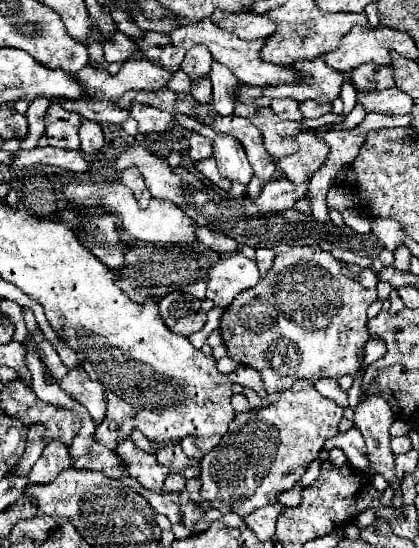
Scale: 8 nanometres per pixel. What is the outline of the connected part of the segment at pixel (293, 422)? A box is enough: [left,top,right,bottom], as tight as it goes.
[201,380,345,518]

